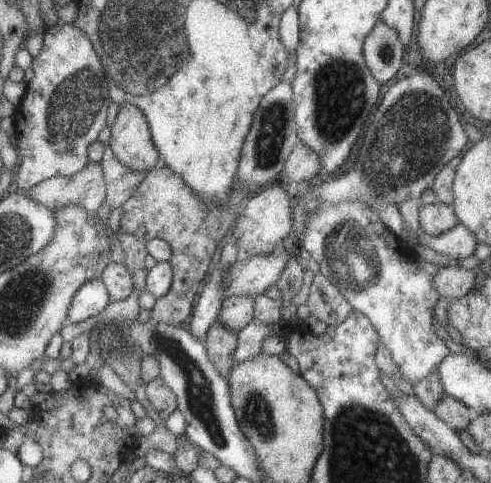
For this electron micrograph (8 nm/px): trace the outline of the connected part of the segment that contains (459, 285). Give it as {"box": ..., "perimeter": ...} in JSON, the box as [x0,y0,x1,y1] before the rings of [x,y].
{"box":[433,266,475,299],"perimeter":[[[448,266],[439,268],[433,279],[439,296],[455,299],[467,295],[473,289],[475,276],[475,271]]]}

